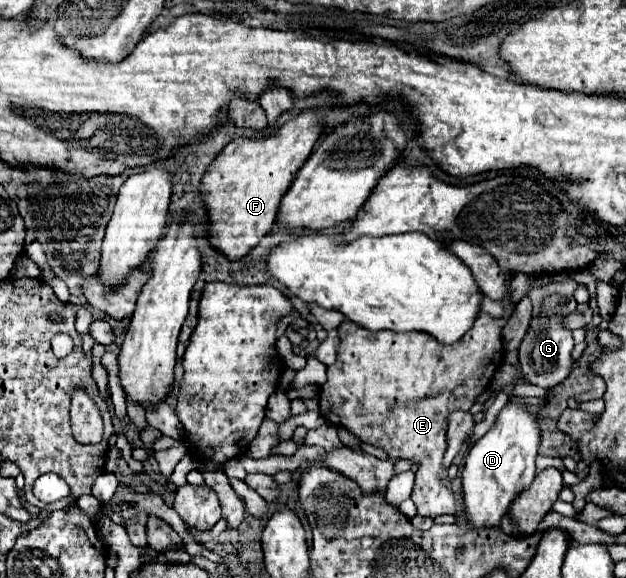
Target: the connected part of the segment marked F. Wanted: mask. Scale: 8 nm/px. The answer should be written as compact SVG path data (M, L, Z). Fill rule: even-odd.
M316 109L304 111L270 139L238 137L212 161L198 187L208 211L210 247L230 261L238 261L274 227L282 195L288 191L294 175L306 163L320 137L322 127L316 119Z

